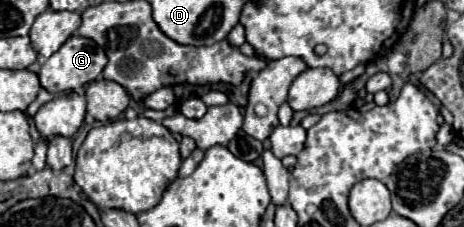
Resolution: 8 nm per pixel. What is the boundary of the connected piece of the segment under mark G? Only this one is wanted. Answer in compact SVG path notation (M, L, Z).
M73 35L63 43L63 49L59 49L59 53L53 53L39 71L39 81L43 85L43 89L47 89L49 93L59 93L59 91L75 91L79 87L83 87L89 81L95 81L103 67L107 65L107 55L105 51L87 37L79 37Z

